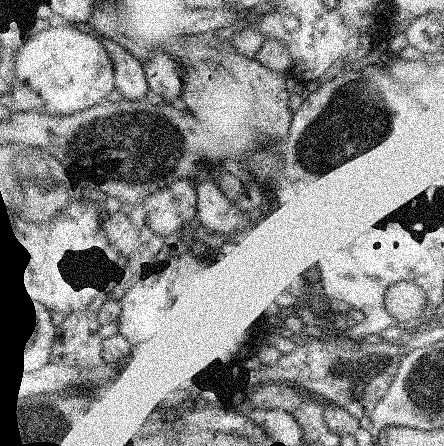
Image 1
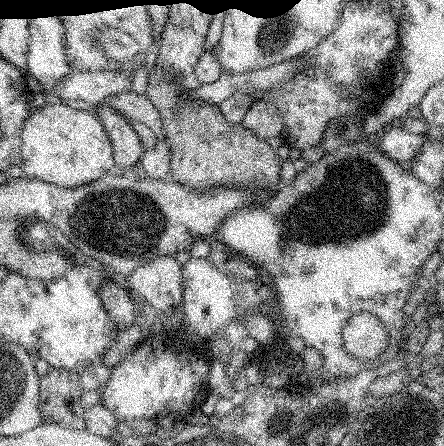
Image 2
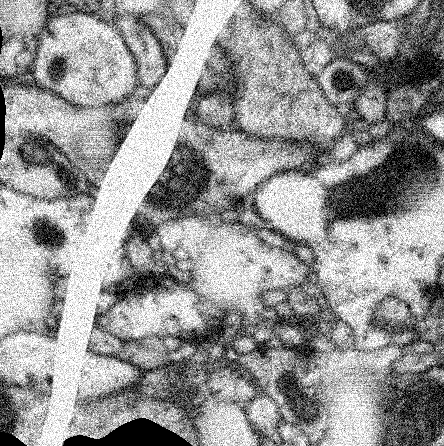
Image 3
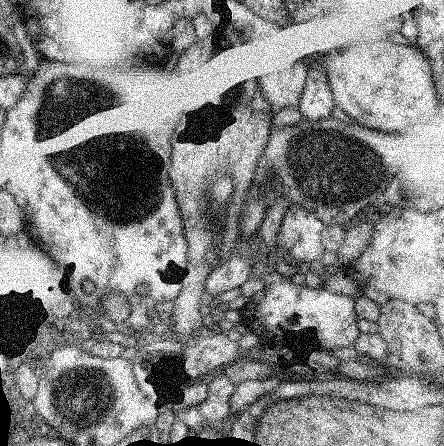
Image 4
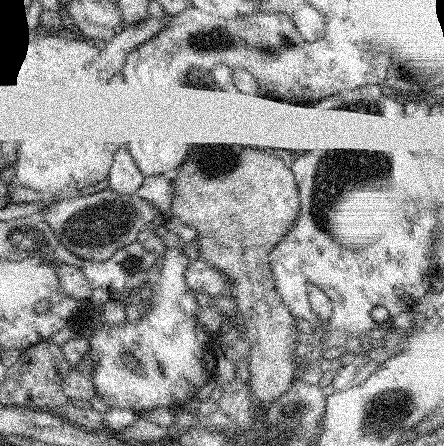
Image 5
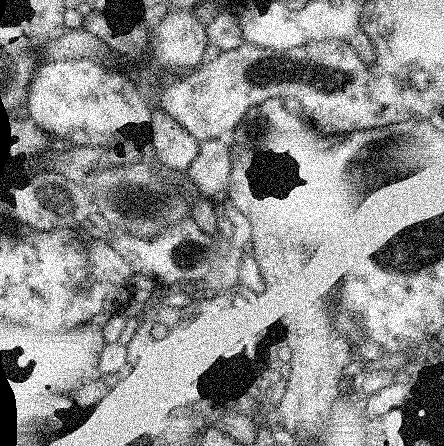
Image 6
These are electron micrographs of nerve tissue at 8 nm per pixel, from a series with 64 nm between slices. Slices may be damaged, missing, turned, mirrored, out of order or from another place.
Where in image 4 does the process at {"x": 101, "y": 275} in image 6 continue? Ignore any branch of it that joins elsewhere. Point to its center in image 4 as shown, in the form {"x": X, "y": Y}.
{"x": 356, "y": 241}

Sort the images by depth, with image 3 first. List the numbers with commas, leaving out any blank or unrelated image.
3, 2, 1, 4, 5, 6

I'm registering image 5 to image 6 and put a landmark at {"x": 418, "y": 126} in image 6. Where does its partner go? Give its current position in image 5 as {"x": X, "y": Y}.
{"x": 371, "y": 90}

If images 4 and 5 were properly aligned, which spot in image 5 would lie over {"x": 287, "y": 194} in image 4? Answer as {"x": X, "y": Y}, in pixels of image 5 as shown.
{"x": 143, "y": 238}

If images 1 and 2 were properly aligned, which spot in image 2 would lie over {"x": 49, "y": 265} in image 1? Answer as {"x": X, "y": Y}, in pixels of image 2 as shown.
{"x": 37, "y": 312}

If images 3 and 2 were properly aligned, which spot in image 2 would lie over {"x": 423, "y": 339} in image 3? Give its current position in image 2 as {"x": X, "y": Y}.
{"x": 400, "y": 355}

